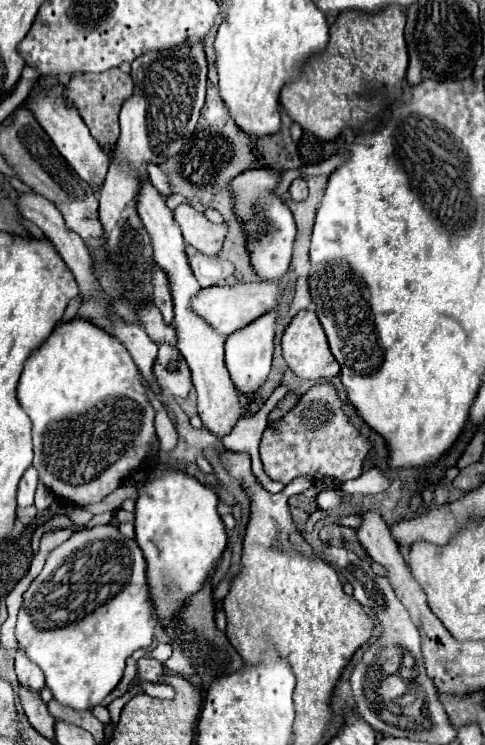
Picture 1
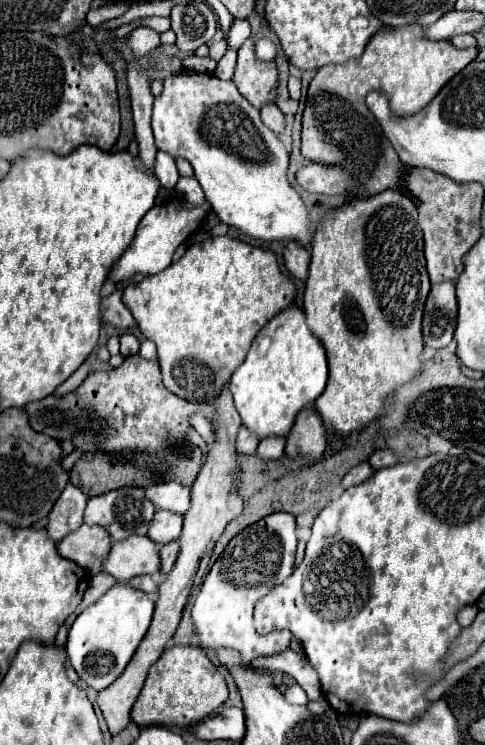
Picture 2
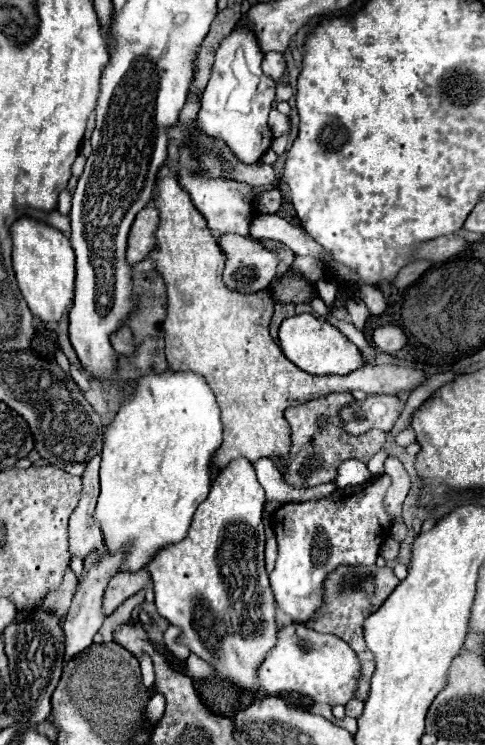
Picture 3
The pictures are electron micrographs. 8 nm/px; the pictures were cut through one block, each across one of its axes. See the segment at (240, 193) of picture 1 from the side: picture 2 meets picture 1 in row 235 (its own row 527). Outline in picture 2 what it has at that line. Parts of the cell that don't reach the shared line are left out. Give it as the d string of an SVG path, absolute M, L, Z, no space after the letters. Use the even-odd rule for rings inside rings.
M276 512L254 522L228 542L210 568L192 606L192 622L200 648L208 650L212 656L220 648L236 650L242 658L242 666L248 666L258 656L272 656L288 648L292 638L290 630L274 630L264 636L256 632L254 606L294 572L296 544L296 518L286 512Z

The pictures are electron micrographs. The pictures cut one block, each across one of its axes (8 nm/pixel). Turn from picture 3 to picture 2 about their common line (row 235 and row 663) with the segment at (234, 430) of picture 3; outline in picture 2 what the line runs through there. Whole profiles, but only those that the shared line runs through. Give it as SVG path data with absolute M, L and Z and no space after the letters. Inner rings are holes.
M172 646L150 668L146 684L132 708L132 720L138 726L176 726L188 728L192 722L204 720L218 710L228 698L224 676L210 662L206 652L198 646Z

